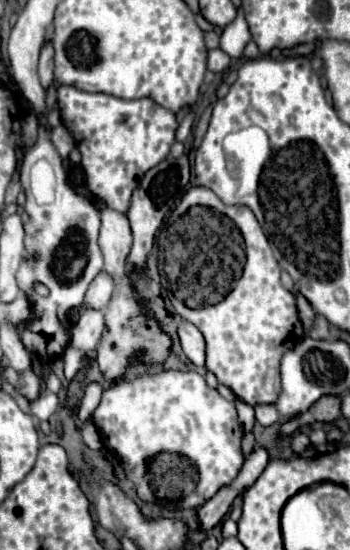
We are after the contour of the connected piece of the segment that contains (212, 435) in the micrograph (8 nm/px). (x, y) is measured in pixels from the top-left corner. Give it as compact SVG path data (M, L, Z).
M162 371L154 377L140 375L136 379L116 381L104 391L92 419L102 431L106 445L124 463L126 475L136 485L137 497L143 502L156 499L148 479L148 465L158 453L184 455L198 469L194 491L180 499L180 507L184 509L206 503L220 487L230 485L244 463L240 451L244 431L234 403L208 387L204 377L194 371Z

